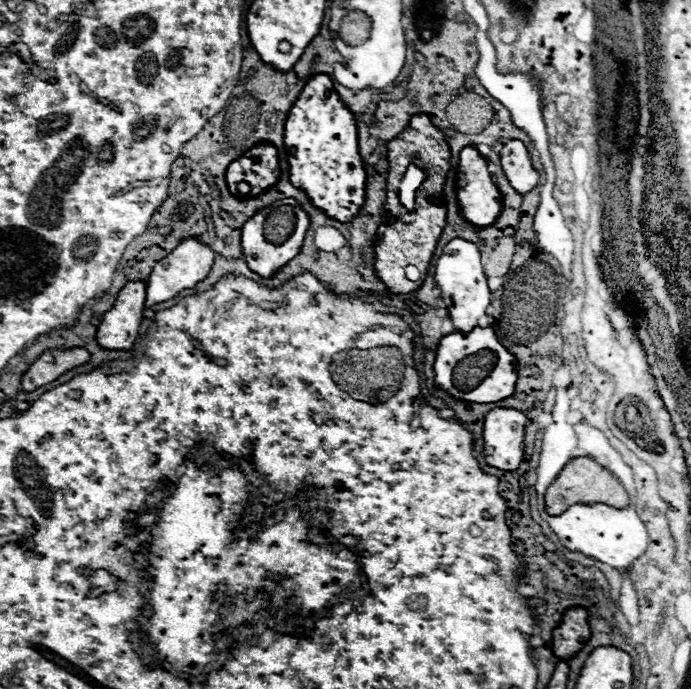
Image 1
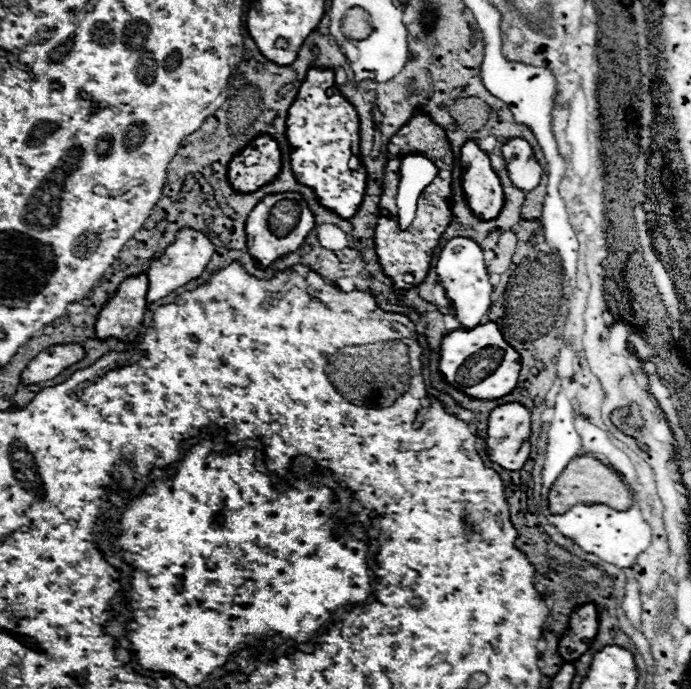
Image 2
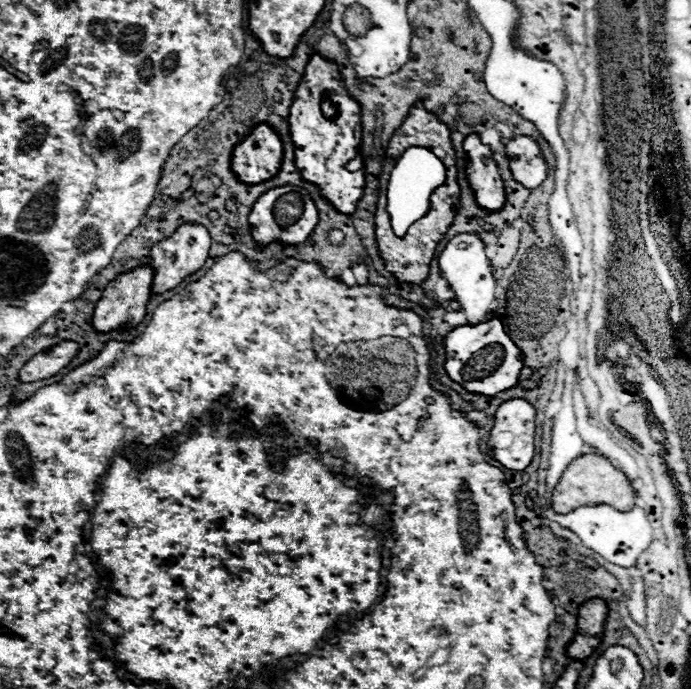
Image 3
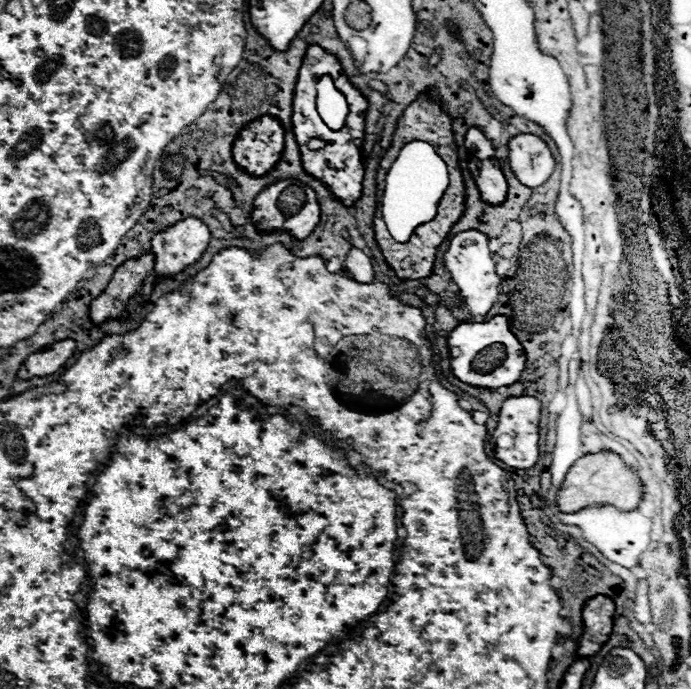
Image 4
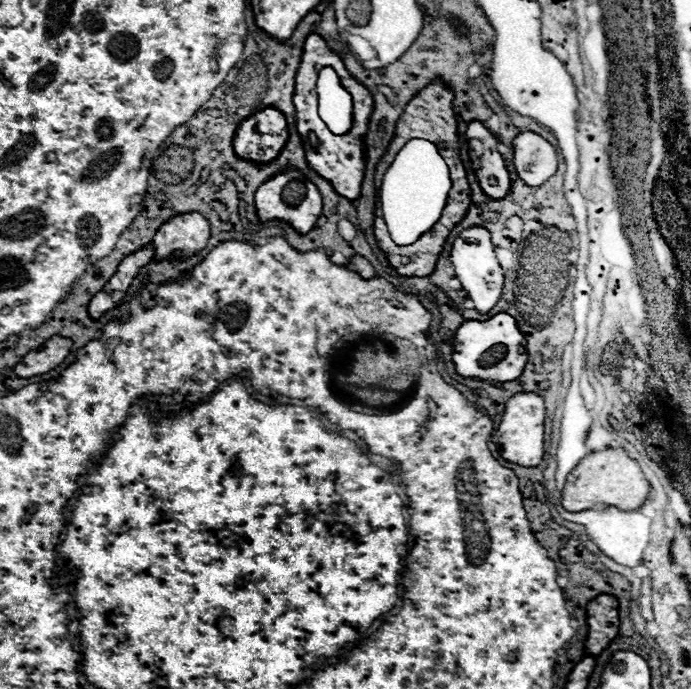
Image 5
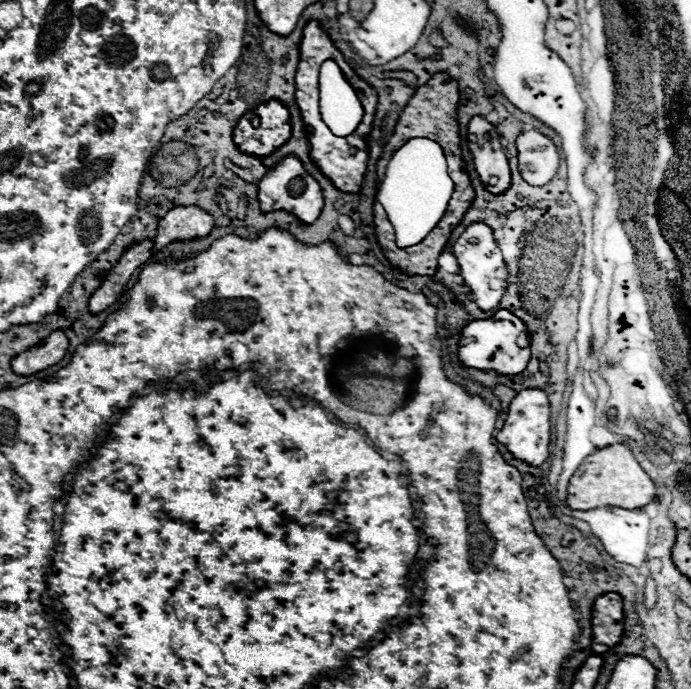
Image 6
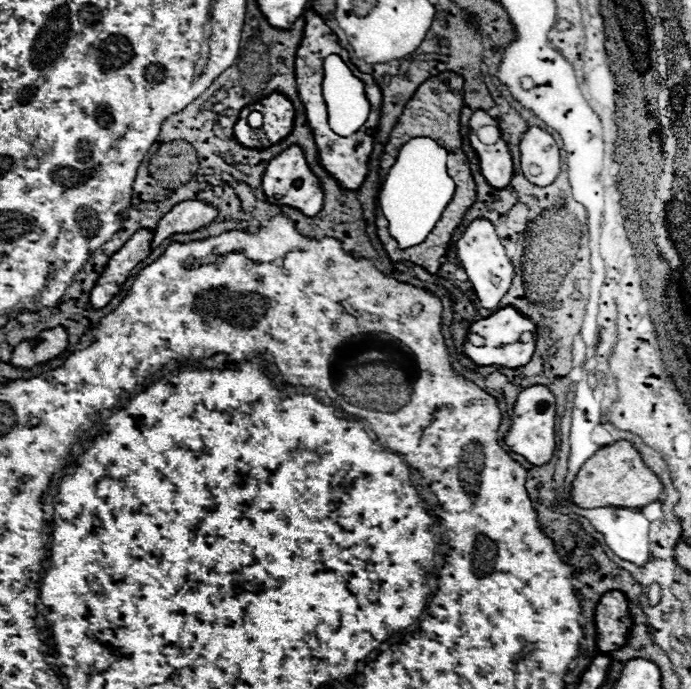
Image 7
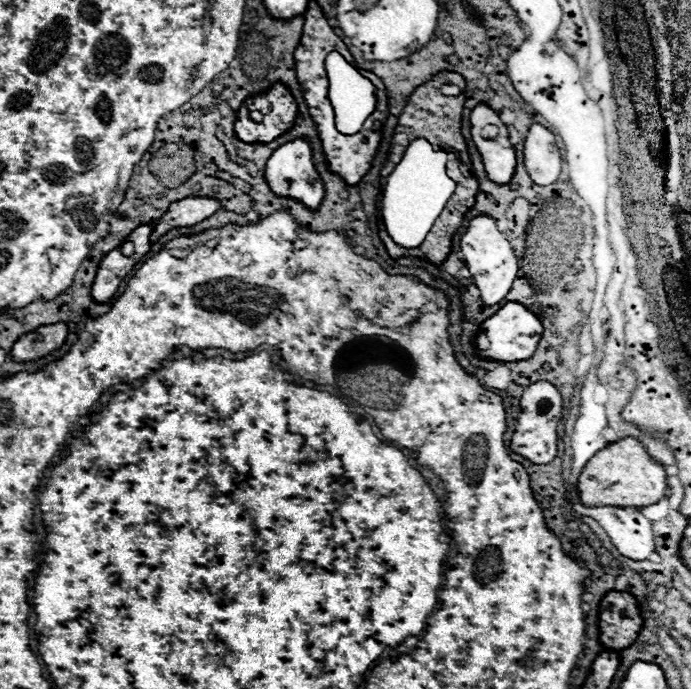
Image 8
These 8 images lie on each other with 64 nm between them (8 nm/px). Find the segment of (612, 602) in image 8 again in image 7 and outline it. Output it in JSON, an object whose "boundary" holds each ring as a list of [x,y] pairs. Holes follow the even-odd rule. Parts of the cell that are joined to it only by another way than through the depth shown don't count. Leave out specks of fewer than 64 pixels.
{"boundary":[[[612,590],[606,592],[596,604],[596,646],[600,652],[612,652],[626,644],[632,630],[632,616],[628,610],[626,594]]]}

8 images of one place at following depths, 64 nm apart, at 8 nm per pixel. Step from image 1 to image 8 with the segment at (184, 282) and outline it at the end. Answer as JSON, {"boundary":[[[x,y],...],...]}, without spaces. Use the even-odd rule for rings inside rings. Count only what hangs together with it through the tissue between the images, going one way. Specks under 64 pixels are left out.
{"boundary":[[[188,196],[182,198],[162,214],[162,218],[156,222],[152,230],[152,242],[158,242],[160,236],[164,236],[168,230],[176,226],[192,226],[202,222],[204,218],[212,216],[220,208],[220,202],[214,198],[198,198],[198,196]]]}

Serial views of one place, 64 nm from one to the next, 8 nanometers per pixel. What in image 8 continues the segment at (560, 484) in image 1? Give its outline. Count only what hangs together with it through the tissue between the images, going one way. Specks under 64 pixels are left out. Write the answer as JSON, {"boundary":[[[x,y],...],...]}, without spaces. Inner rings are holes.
{"boundary":[[[622,438],[608,444],[602,452],[588,460],[580,478],[578,490],[580,500],[586,506],[650,506],[664,498],[666,494],[666,468],[656,462],[638,438]]]}

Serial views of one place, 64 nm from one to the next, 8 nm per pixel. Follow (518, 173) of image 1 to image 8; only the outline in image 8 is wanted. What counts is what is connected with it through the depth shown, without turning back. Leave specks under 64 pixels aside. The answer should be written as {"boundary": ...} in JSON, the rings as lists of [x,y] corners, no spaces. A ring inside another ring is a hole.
{"boundary":[[[532,124],[524,144],[524,164],[528,176],[540,184],[554,184],[560,176],[562,156],[556,146],[554,134],[542,124]]]}

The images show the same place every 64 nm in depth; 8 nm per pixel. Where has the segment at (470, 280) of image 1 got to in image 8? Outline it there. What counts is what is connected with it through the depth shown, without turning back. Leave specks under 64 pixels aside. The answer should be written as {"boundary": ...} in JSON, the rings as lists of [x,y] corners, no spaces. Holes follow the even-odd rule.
{"boundary":[[[480,214],[476,216],[470,224],[468,224],[468,230],[464,232],[462,240],[460,240],[460,250],[462,250],[462,258],[466,260],[466,266],[468,270],[472,272],[472,278],[474,278],[474,284],[478,286],[480,290],[480,296],[482,296],[482,302],[486,306],[492,306],[492,304],[498,304],[512,288],[512,282],[516,280],[516,274],[518,274],[518,260],[516,260],[516,254],[510,246],[510,242],[504,238],[504,234],[498,230],[496,226],[496,220],[492,216],[486,216],[486,214]]]}

